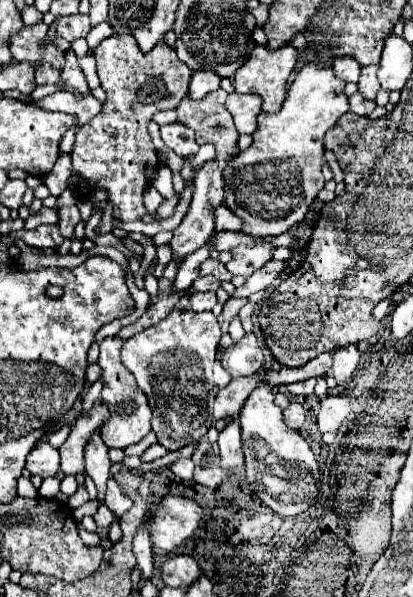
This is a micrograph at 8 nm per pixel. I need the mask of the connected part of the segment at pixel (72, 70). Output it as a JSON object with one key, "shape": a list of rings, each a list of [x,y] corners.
{"shape":[[[72,49],[66,51],[66,65],[60,71],[60,81],[62,81],[62,85],[60,85],[62,91],[76,89],[76,91],[80,91],[84,95],[90,93],[90,89],[86,85],[86,79],[84,79],[84,73],[82,73],[82,69],[78,65],[78,59],[76,59],[76,55],[74,55]]]}

